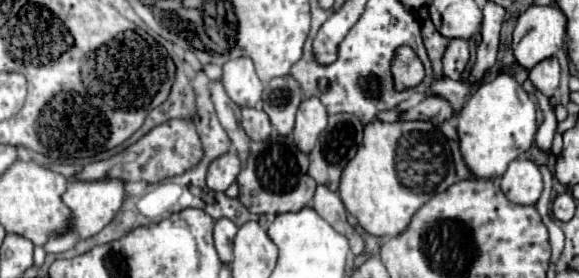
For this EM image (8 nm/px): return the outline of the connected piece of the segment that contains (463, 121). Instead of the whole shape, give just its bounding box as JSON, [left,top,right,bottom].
[457,74,535,178]

